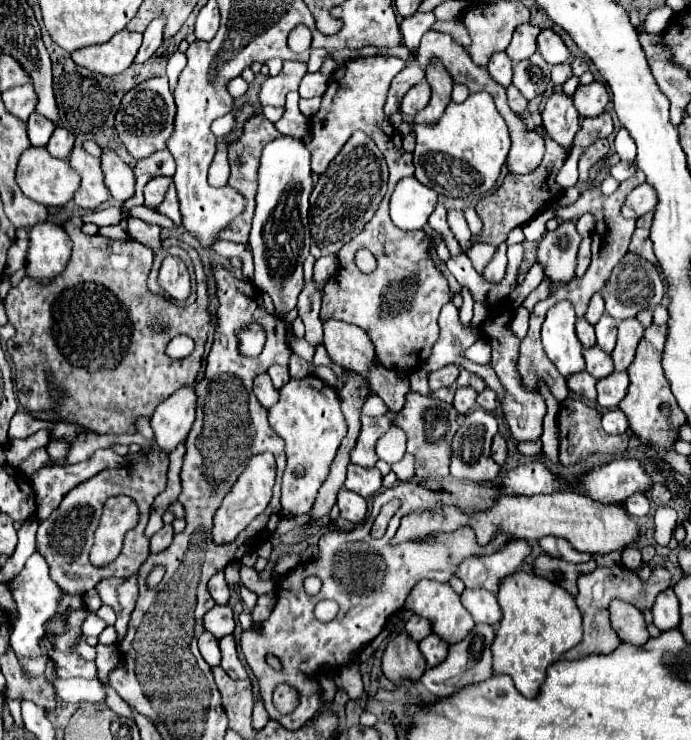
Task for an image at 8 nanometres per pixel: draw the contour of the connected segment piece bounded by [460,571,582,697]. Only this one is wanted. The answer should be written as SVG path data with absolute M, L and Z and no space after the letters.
M522 571L506 575L498 585L498 601L496 595L486 589L464 589L460 597L462 605L468 609L476 623L496 627L500 622L496 639L492 643L494 671L510 675L514 687L524 697L534 697L546 677L546 667L556 663L582 639L582 617L574 603L574 597L560 585L546 581L546 577Z

